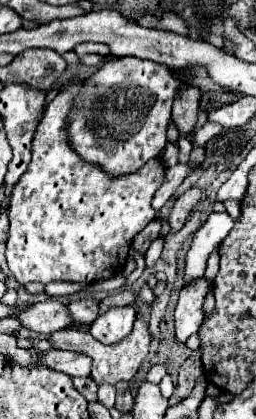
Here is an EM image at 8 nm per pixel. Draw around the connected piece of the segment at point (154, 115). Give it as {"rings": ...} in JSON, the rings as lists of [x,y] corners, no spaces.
{"rings":[[[114,57],[84,81],[66,117],[66,141],[84,161],[120,177],[140,171],[164,151],[172,101],[182,87],[180,73],[138,57]]]}

